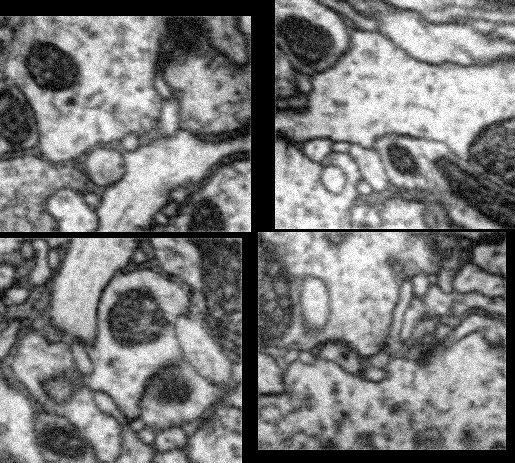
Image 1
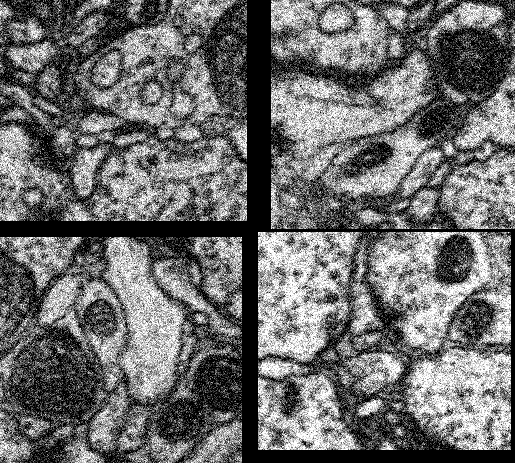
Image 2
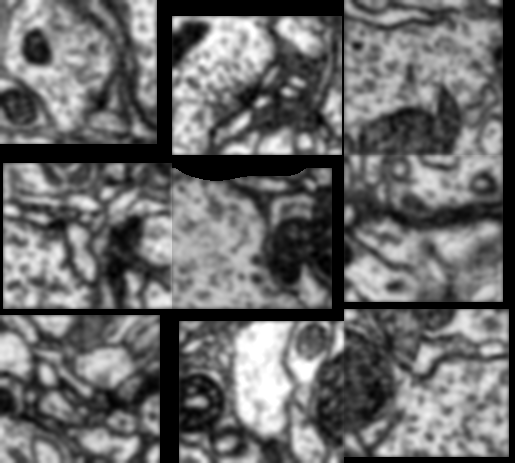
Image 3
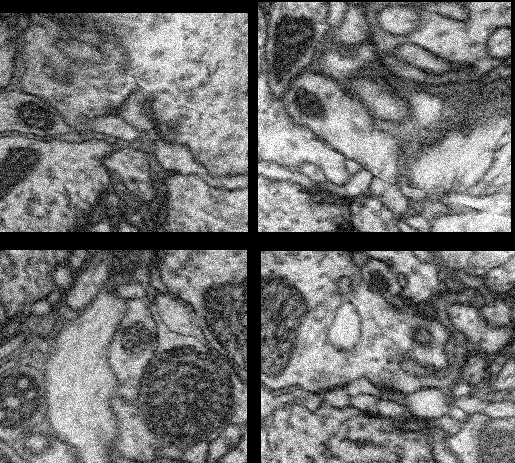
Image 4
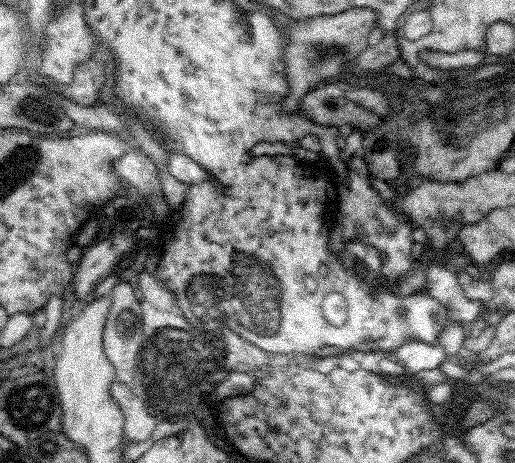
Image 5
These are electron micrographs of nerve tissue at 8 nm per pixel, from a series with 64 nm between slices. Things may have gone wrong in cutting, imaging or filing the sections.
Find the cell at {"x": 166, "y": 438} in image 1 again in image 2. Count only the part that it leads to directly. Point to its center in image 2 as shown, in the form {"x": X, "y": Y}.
{"x": 32, "y": 428}

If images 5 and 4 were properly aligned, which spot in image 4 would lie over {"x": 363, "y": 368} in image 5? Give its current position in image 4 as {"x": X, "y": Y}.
{"x": 357, "y": 405}

